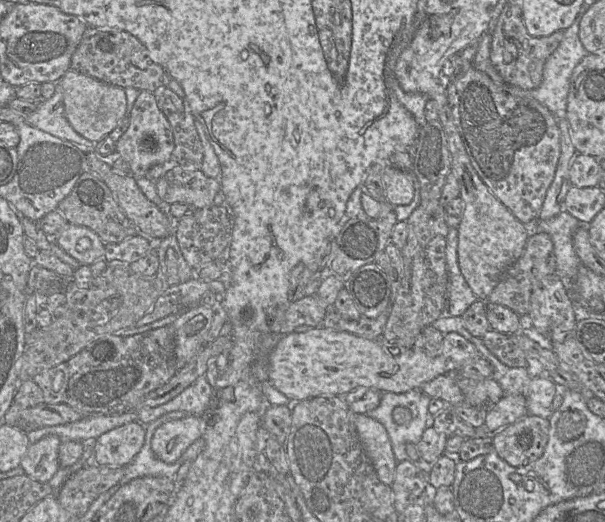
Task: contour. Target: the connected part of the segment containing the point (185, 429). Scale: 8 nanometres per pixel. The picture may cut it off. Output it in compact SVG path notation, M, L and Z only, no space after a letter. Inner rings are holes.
M188 415L158 427L151 439L151 449L159 460L172 464L201 437L200 416Z

